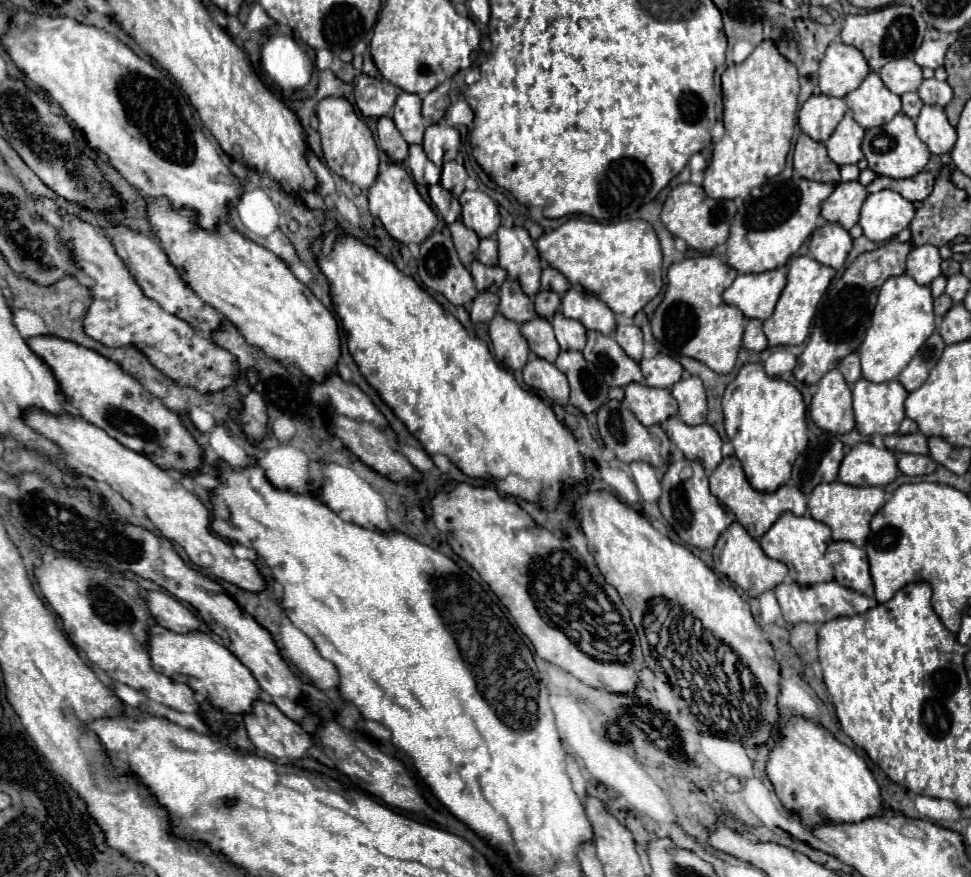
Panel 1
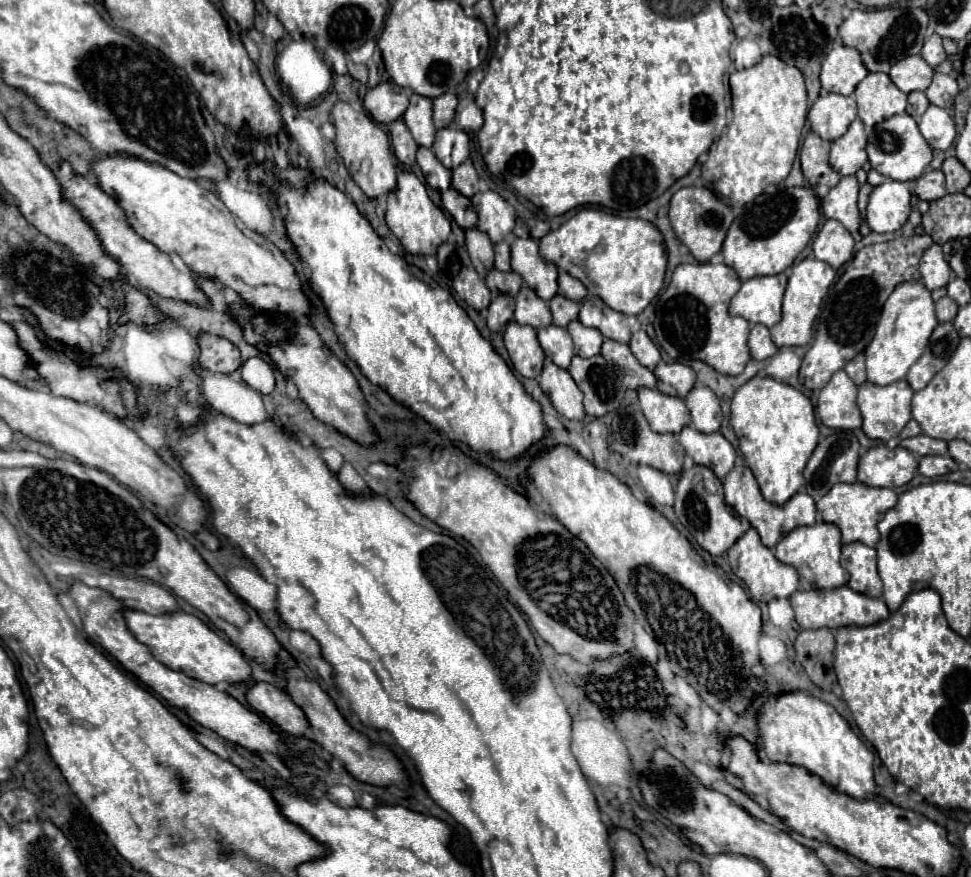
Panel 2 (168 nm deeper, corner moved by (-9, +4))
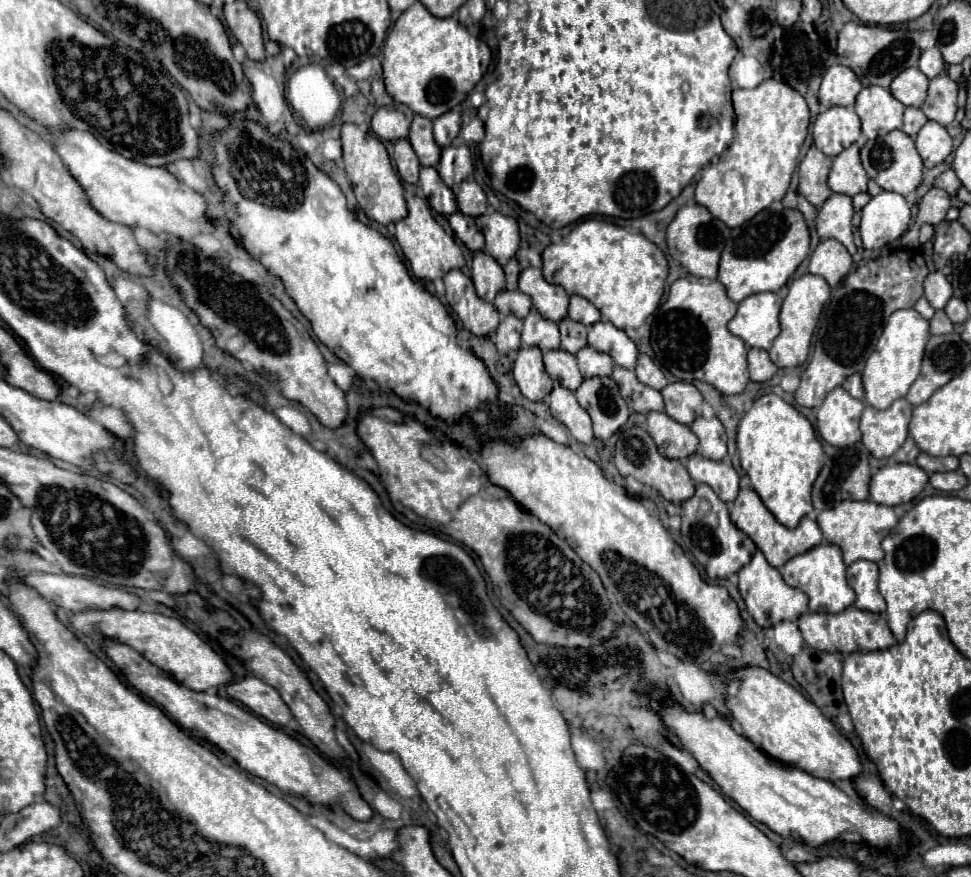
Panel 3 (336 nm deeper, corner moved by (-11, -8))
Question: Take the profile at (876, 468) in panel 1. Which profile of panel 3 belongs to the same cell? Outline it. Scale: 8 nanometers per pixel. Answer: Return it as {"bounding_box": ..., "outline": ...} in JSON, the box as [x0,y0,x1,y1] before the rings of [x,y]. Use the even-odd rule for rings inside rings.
{"bounding_box":[869,464,929,506],"outline":[[[889,464],[873,474],[869,498],[885,506],[911,502],[925,488],[927,480],[929,474],[917,464]]]}

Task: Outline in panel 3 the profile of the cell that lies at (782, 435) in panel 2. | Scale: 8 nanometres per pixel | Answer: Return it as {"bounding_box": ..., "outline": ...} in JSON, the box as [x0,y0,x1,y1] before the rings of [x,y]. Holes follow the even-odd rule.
{"bounding_box":[737,394,823,528],"outline":[[[775,394],[757,398],[751,410],[741,418],[737,450],[741,468],[753,482],[753,490],[785,528],[795,528],[803,516],[813,512],[811,486],[823,466],[823,448],[811,422],[791,404]]]}

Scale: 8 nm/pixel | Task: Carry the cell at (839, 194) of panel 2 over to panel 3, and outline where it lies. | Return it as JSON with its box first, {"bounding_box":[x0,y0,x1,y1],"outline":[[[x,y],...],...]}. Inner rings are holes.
{"bounding_box":[815,194,857,254],"outline":[[[831,194],[829,200],[825,200],[825,204],[819,208],[817,218],[815,218],[815,226],[817,226],[819,238],[821,240],[835,238],[851,254],[855,254],[857,248],[853,244],[851,218],[853,218],[851,198],[849,196],[841,196],[841,194]]]}

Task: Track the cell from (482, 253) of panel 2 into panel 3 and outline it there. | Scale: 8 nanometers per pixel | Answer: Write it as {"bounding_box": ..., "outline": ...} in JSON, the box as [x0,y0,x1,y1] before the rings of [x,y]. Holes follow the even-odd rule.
{"bounding_box":[471,252,505,302],"outline":[[[477,252],[473,256],[471,278],[473,278],[473,284],[477,288],[477,296],[485,302],[493,302],[493,298],[501,290],[505,290],[503,268],[487,252]]]}

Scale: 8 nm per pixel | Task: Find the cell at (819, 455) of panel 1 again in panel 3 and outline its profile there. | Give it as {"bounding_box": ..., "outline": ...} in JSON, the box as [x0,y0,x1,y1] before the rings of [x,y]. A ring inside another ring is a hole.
{"bounding_box":[813,446,871,512],"outline":[[[863,446],[843,448],[833,458],[825,460],[823,470],[813,484],[813,506],[819,512],[825,508],[837,506],[843,500],[867,500],[869,498],[869,482],[871,482],[869,452]]]}

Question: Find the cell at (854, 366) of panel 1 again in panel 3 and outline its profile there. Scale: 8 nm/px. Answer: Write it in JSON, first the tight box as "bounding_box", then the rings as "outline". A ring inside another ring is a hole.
{"bounding_box":[843,374,863,400],"outline":[[[853,374],[843,382],[843,388],[857,400],[863,400],[863,384],[861,384],[861,374]]]}

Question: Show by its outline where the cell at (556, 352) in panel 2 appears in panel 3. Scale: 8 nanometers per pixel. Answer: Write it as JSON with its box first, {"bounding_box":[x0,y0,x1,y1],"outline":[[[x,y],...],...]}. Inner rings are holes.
{"bounding_box":[543,350,583,390],"outline":[[[553,350],[543,354],[545,368],[553,380],[557,380],[561,386],[569,390],[577,390],[583,382],[583,376],[577,368],[577,358],[563,350]]]}

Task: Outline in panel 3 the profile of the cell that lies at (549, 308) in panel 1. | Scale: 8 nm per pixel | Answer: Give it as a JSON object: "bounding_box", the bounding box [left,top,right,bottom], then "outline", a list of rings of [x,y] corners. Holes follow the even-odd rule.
{"bounding_box":[559,318,587,354],"outline":[[[563,318],[559,322],[561,330],[561,350],[569,354],[577,354],[581,348],[587,346],[587,328],[585,324],[577,324],[575,320]]]}

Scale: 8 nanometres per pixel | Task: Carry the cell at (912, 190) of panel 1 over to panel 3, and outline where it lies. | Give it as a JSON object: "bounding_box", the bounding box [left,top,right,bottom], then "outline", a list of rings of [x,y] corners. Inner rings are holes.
{"bounding_box":[917,188,951,224],"outline":[[[931,188],[919,202],[919,214],[917,224],[939,224],[945,220],[945,214],[951,206],[951,196],[945,190]]]}

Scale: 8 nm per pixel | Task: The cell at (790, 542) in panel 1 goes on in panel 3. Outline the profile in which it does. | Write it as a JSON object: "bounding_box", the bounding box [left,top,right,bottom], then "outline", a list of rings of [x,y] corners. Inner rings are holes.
{"bounding_box":[781,544,855,614],"outline":[[[819,544],[813,550],[791,558],[781,568],[781,576],[789,586],[799,588],[809,596],[809,612],[837,614],[837,612],[843,612],[845,608],[853,606],[853,602],[855,602],[855,592],[845,580],[845,564],[841,558],[841,548],[837,548],[833,544]]]}

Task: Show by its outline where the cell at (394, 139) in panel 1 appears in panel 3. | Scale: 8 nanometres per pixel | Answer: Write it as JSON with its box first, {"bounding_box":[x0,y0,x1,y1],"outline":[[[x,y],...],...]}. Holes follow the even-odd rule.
{"bounding_box":[393,140,421,184],"outline":[[[397,140],[395,142],[395,154],[393,154],[393,158],[395,158],[397,170],[399,170],[399,176],[403,178],[403,182],[417,184],[419,182],[421,164],[419,164],[419,158],[413,152],[409,140]]]}

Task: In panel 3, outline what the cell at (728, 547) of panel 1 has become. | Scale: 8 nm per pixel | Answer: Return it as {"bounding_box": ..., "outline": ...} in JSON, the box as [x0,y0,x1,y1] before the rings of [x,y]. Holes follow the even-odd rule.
{"bounding_box":[739,550,809,628],"outline":[[[759,550],[755,552],[753,560],[751,560],[745,568],[741,568],[741,572],[739,572],[739,592],[741,592],[743,600],[745,600],[747,612],[749,612],[749,614],[753,616],[753,620],[755,620],[759,626],[763,626],[763,628],[775,626],[775,624],[779,624],[779,622],[783,622],[783,620],[795,622],[801,614],[807,612],[807,602],[809,602],[809,598],[807,598],[801,590],[787,586],[785,580],[783,580],[783,576],[781,576],[781,572],[779,572],[777,568],[773,568],[773,566],[765,560],[763,552],[759,552]]]}

